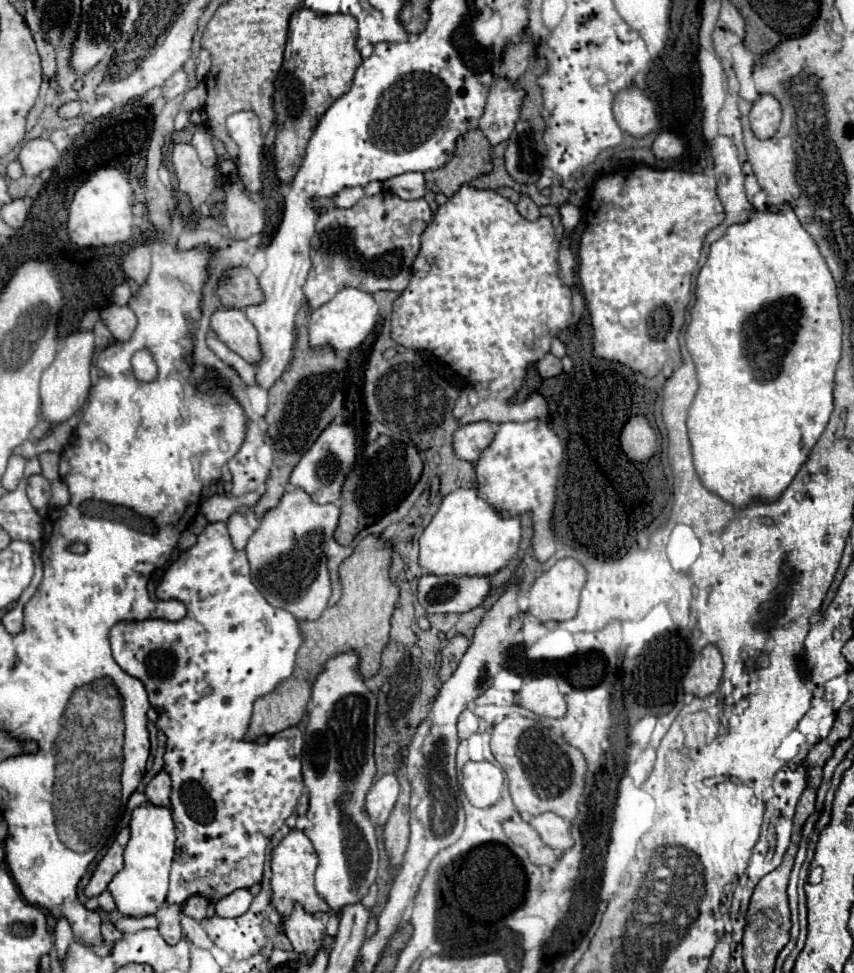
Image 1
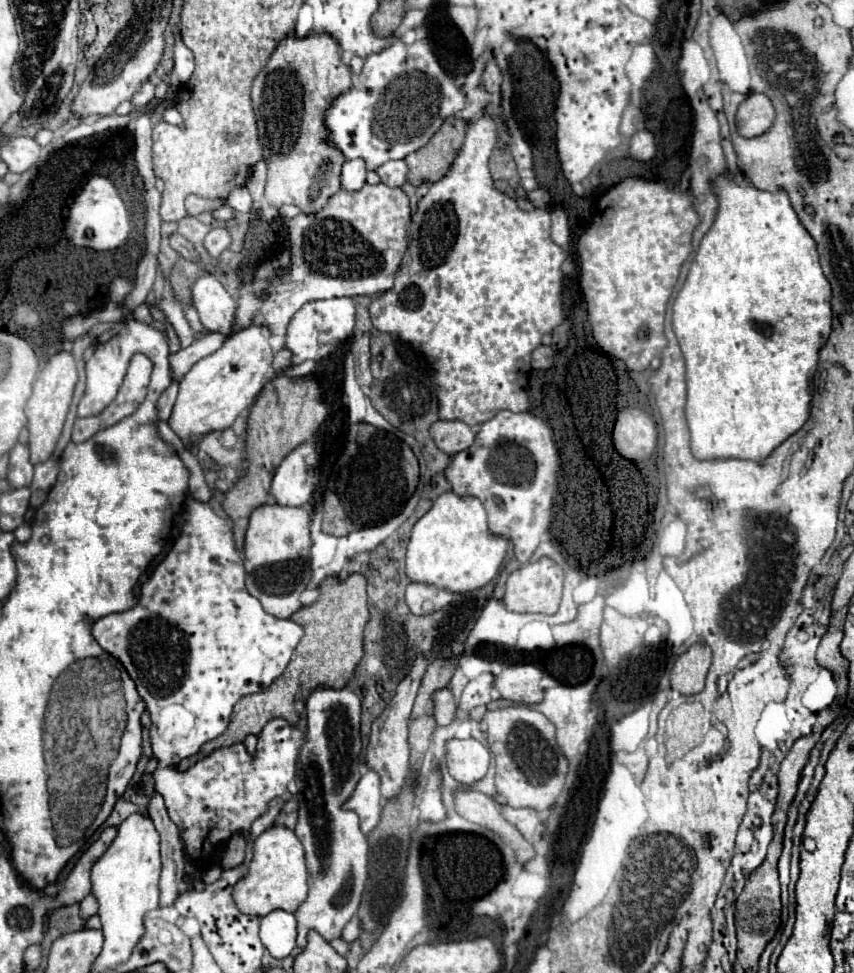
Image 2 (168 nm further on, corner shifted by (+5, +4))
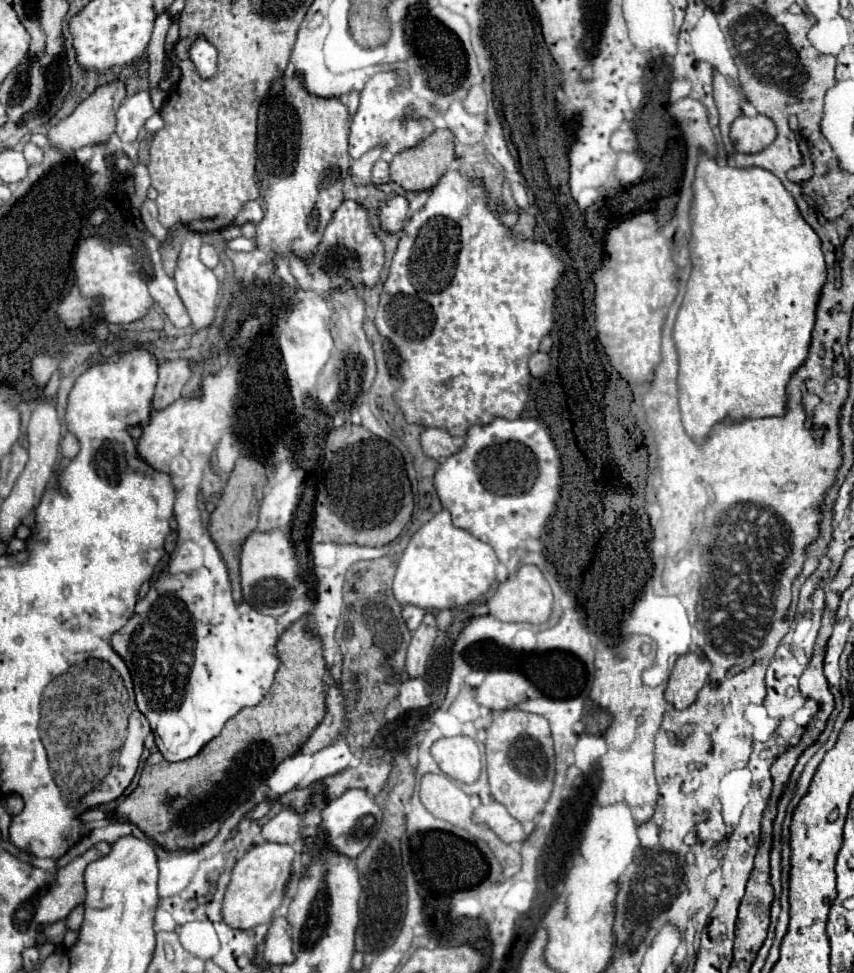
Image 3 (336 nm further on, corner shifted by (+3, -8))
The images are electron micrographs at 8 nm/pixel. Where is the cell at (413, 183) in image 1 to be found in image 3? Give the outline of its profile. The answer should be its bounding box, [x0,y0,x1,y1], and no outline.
[371,160,389,184]

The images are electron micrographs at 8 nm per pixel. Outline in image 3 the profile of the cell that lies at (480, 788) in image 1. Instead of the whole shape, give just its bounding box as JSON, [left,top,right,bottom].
[431,736,481,784]

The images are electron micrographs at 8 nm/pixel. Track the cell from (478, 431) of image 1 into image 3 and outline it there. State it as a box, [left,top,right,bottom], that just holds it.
[421,428,461,460]

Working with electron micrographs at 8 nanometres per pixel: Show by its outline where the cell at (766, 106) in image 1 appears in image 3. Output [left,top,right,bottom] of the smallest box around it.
[731,114,775,152]

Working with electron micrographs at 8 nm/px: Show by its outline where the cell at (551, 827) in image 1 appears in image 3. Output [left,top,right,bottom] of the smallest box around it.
[475,802,529,844]

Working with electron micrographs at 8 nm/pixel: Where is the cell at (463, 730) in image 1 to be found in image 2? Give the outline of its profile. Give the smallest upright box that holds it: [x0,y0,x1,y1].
[431,688,457,726]

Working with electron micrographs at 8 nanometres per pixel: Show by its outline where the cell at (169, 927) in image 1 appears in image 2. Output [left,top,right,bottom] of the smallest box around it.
[147,794,185,906]

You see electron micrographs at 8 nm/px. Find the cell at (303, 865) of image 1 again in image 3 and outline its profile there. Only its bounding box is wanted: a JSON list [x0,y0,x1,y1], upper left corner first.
[223,842,295,930]

